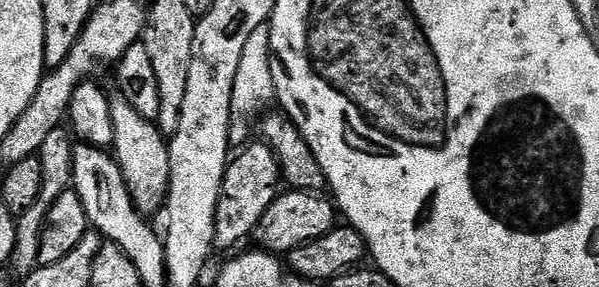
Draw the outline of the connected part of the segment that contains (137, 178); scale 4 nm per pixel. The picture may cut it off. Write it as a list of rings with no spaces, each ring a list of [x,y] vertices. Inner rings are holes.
[[[122,97],[111,99],[113,117],[113,158],[121,169],[121,177],[131,194],[136,211],[144,217],[152,217],[164,210],[169,185],[169,143],[152,120],[141,117],[129,101]]]

